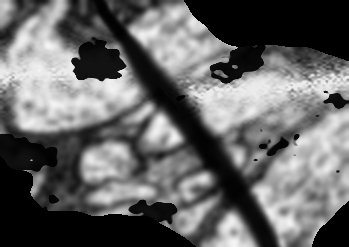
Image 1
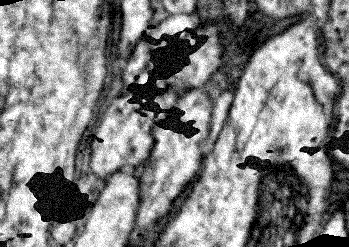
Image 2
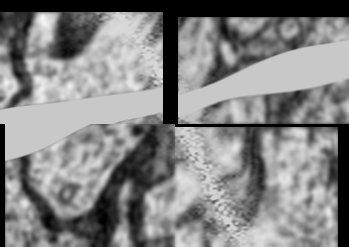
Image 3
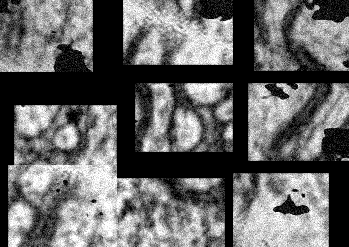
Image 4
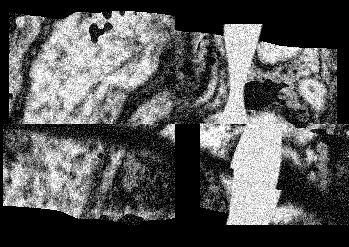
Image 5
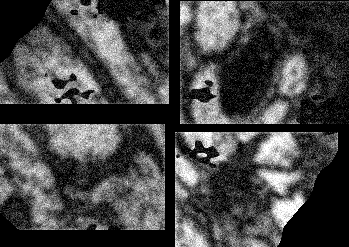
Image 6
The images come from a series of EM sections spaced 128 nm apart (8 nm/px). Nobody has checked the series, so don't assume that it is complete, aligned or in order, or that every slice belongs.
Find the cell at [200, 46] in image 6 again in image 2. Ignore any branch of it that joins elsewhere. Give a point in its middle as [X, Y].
[123, 139]

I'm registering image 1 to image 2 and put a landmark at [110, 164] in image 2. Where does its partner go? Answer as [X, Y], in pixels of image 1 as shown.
[227, 139]

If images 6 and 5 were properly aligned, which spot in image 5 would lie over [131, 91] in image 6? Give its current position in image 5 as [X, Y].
[146, 114]

